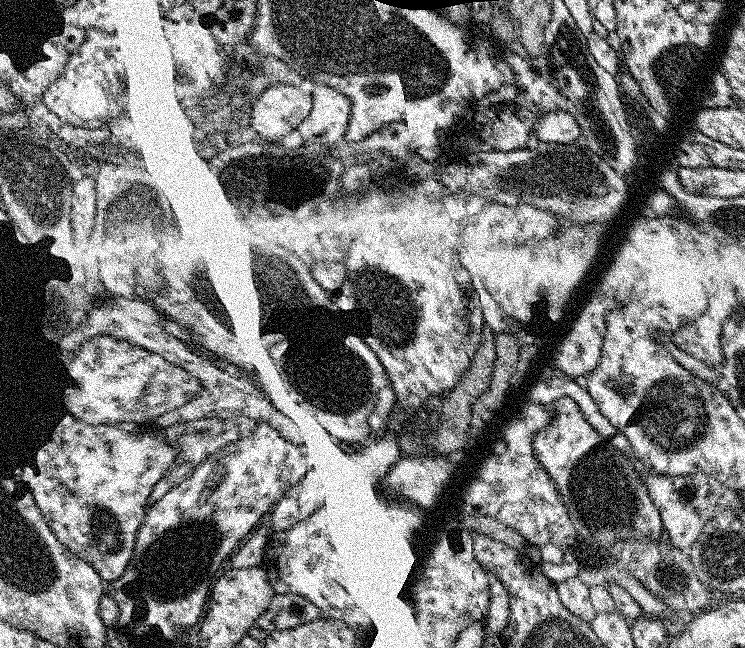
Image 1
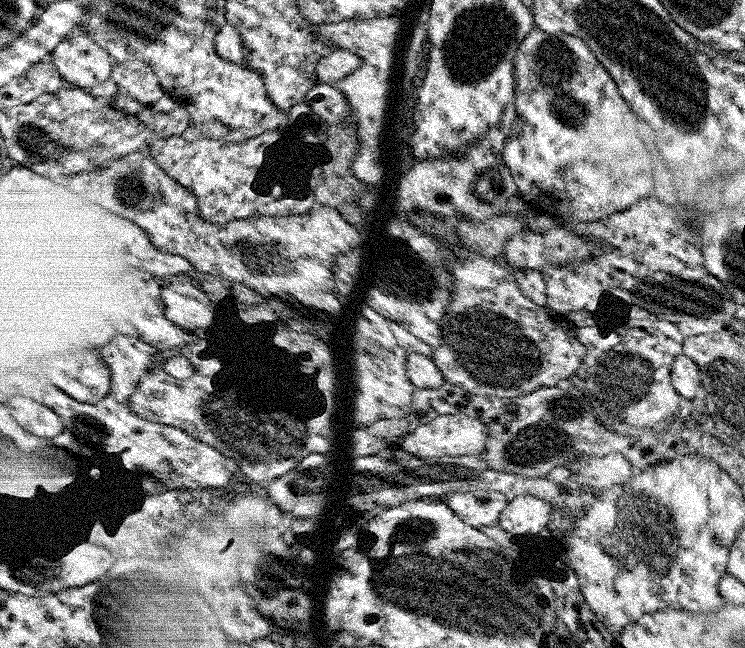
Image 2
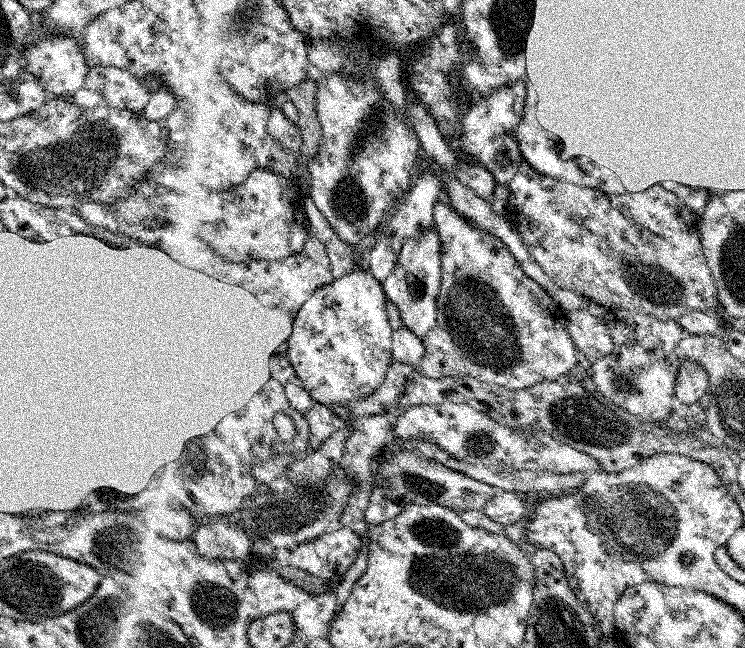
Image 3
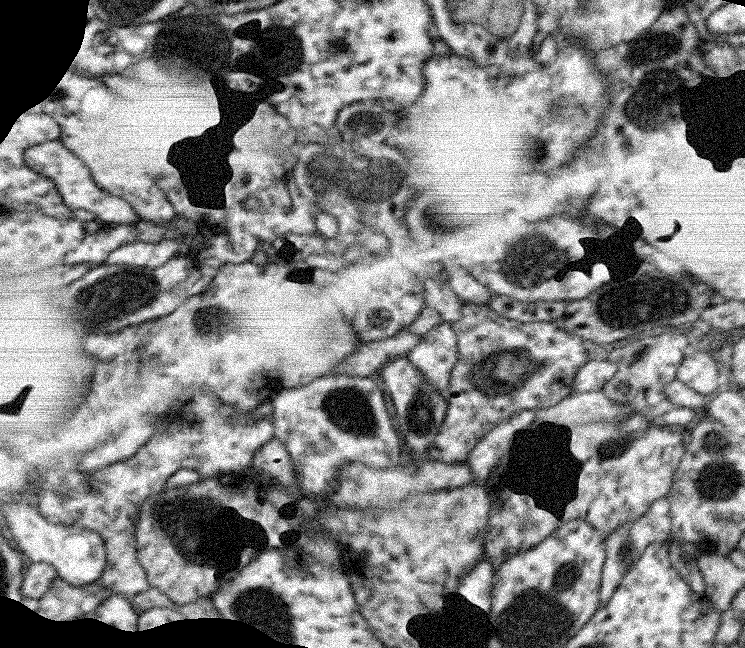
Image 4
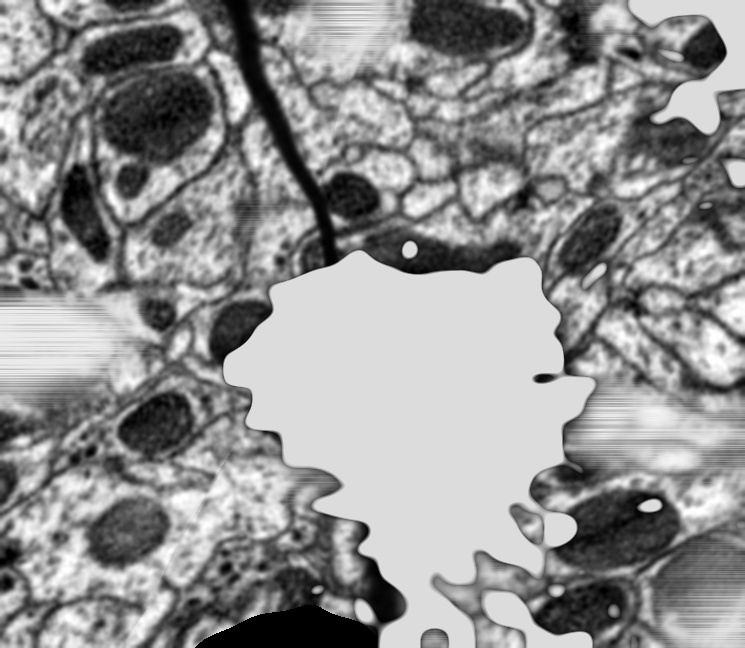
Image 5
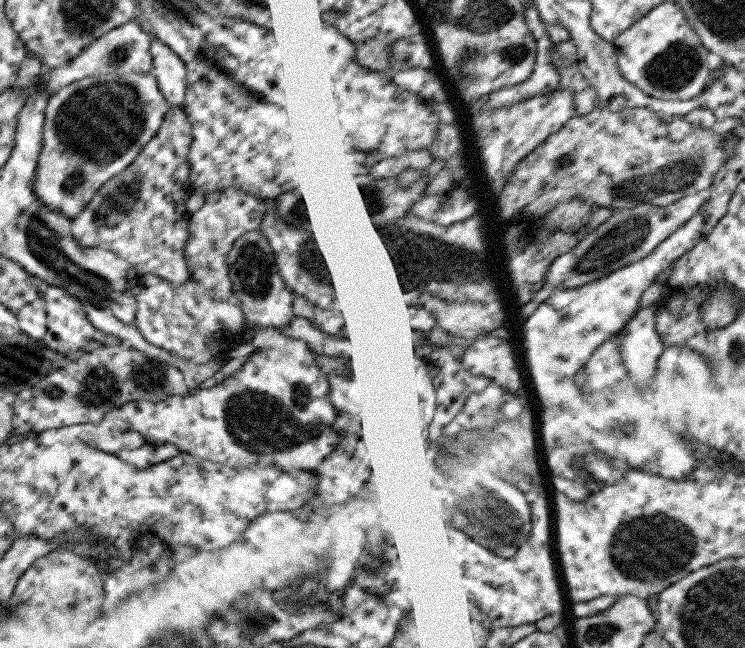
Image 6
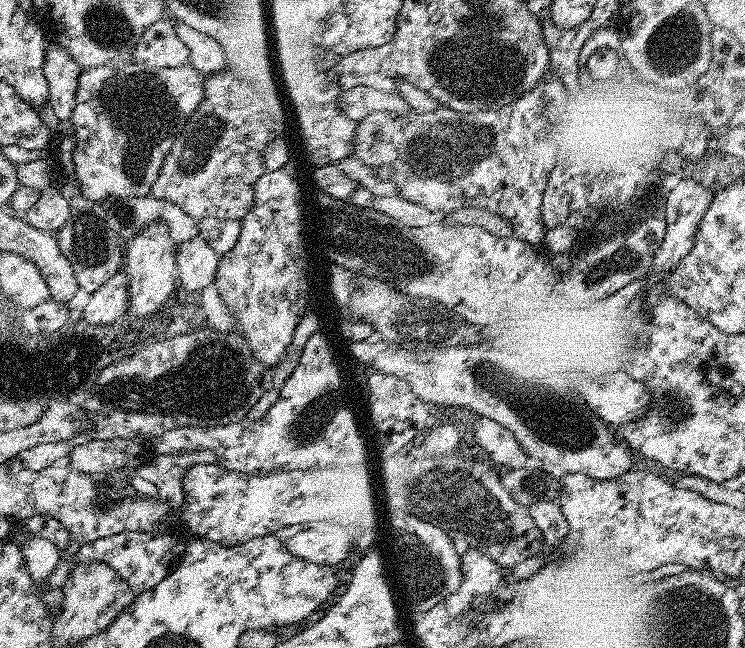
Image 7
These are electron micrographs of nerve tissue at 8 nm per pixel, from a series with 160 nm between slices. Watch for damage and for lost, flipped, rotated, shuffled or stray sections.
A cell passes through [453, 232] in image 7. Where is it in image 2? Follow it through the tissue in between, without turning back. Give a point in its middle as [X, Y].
[274, 258]

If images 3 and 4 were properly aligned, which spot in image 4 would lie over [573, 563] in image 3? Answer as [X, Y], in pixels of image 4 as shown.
[673, 156]

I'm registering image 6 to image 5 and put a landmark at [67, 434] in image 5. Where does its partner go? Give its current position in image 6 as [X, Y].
[0, 405]

